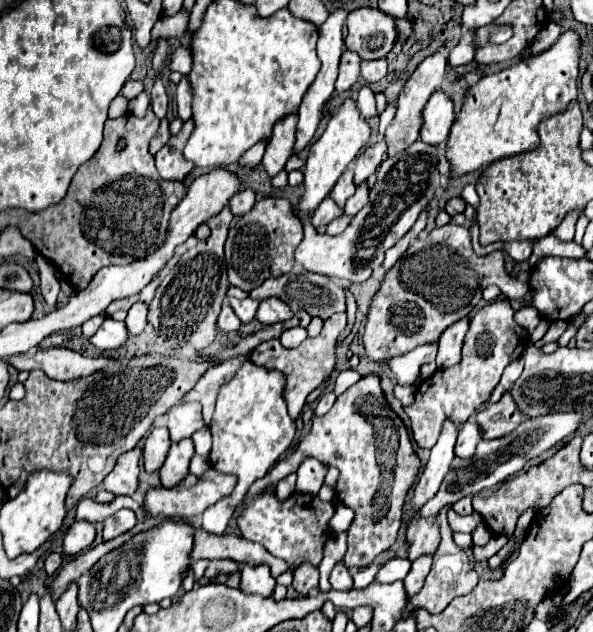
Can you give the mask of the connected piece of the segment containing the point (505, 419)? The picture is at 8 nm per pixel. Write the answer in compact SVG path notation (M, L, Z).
M504 393L498 403L490 403L482 411L476 413L476 423L484 439L496 439L514 431L526 417L516 411L510 393Z

